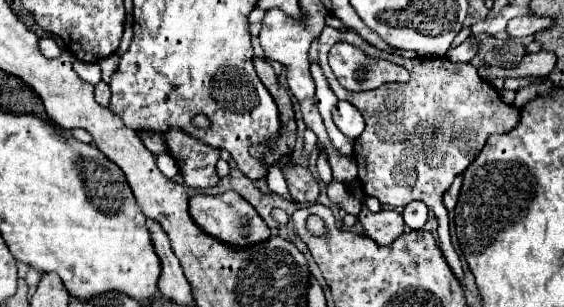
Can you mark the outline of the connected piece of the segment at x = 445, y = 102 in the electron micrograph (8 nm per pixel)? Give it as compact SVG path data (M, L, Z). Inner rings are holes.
M324 26L318 36L318 64L338 100L352 102L366 120L366 130L354 142L354 160L366 194L376 196L388 206L406 206L414 200L424 202L440 222L440 248L444 258L452 266L454 276L464 284L462 264L450 242L448 210L442 196L452 180L480 154L490 134L506 134L520 122L520 110L504 104L498 90L490 82L484 82L472 64L454 64L448 58L392 56L392 62L410 72L408 82L384 84L368 92L348 92L338 84L328 66L328 52L338 40L362 42L362 38L354 32ZM464 136L470 142L464 140Z

